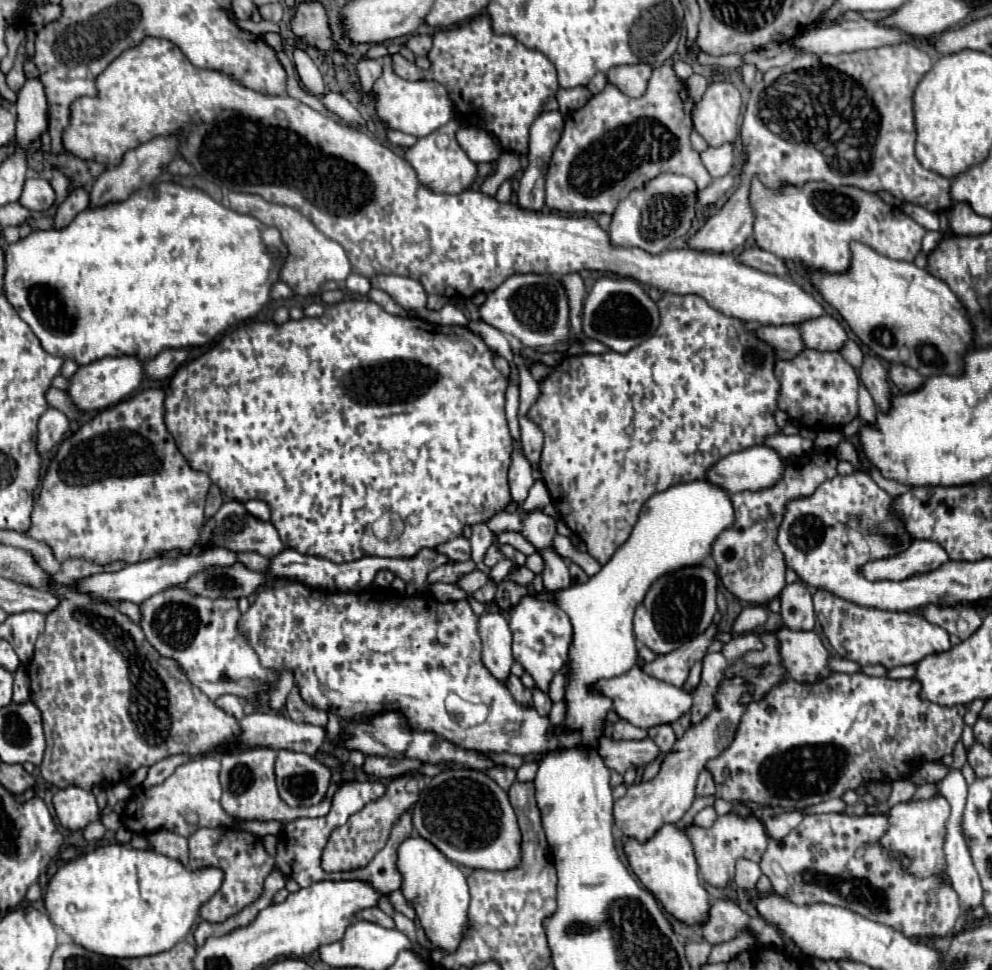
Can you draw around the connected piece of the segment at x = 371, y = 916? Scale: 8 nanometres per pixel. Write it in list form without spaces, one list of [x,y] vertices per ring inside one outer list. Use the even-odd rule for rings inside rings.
[[[366,908],[366,910],[358,910],[358,914],[356,914],[356,920],[368,920],[368,922],[376,922],[376,924],[380,924],[380,926],[384,926],[384,928],[394,928],[394,922],[392,922],[392,918],[390,916],[386,916],[380,908]]]

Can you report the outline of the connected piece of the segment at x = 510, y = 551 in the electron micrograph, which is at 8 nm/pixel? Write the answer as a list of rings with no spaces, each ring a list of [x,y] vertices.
[[[492,544],[492,546],[488,548],[486,556],[484,556],[484,564],[486,564],[488,568],[492,568],[492,566],[494,566],[498,560],[502,560],[502,558],[508,558],[508,560],[516,562],[518,566],[522,566],[522,564],[526,562],[526,556],[524,556],[522,552],[518,552],[516,548],[508,546],[508,544]]]

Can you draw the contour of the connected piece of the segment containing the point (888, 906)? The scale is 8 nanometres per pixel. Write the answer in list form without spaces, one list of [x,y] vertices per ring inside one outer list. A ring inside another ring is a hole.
[[[806,816],[786,838],[768,842],[760,870],[770,878],[776,894],[798,906],[818,902],[844,906],[864,918],[886,924],[908,938],[948,936],[960,916],[956,892],[938,878],[904,874],[908,862],[888,858],[878,846],[878,840],[886,830],[886,816]],[[856,848],[866,848],[866,854],[856,858]]]

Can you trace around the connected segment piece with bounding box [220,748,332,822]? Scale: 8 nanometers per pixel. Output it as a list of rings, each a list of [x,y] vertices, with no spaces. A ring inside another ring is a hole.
[[[256,748],[248,752],[234,752],[222,756],[222,770],[220,770],[220,784],[222,784],[222,808],[238,820],[278,820],[278,822],[292,822],[296,818],[314,818],[326,816],[330,812],[332,800],[324,798],[318,806],[310,808],[290,808],[282,802],[276,790],[274,778],[274,760],[276,752],[268,748]]]

